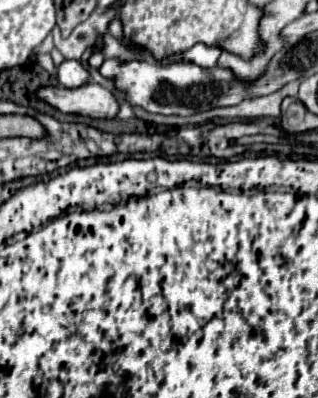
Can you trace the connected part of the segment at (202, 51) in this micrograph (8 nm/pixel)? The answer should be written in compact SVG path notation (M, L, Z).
M198 43L198 45L194 45L190 51L178 55L176 59L192 61L192 63L196 63L196 65L200 65L200 67L214 67L216 61L218 61L218 57L220 57L220 47L208 47L208 45Z

